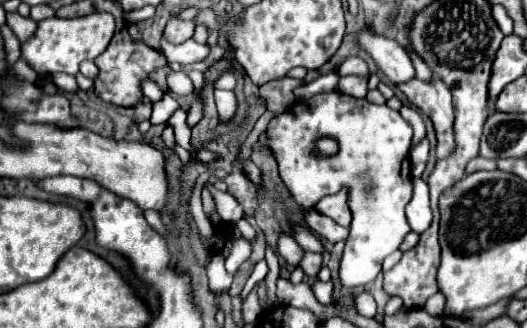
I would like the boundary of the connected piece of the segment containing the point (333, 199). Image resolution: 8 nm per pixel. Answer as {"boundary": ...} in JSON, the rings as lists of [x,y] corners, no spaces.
{"boundary":[[[336,193],[336,195],[328,195],[324,199],[320,199],[314,209],[326,217],[332,217],[338,225],[342,227],[350,227],[350,209],[346,203],[346,195],[344,193]]]}

